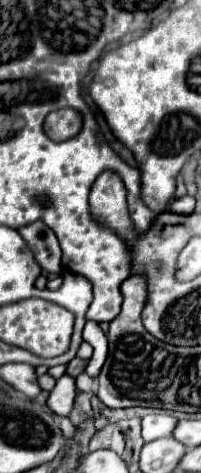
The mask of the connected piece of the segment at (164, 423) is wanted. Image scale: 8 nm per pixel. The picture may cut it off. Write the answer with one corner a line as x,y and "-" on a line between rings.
150,414
142,418
142,438
144,442
172,436
172,430
176,426
176,418
170,414

